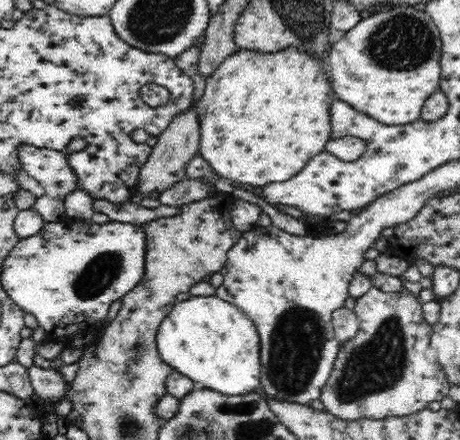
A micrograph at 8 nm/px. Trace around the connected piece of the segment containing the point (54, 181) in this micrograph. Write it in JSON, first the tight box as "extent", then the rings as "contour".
{"extent":[17,138,87,223],"contour":[[[73,138],[67,146],[65,152],[53,150],[50,148],[41,148],[33,145],[22,144],[18,146],[17,156],[20,166],[29,176],[33,176],[37,182],[43,186],[45,193],[35,200],[35,205],[32,207],[38,214],[41,214],[45,223],[56,222],[62,215],[66,215],[66,206],[63,200],[71,192],[78,190],[77,177],[70,167],[69,157],[73,152],[84,150],[87,142],[84,138]]]}

